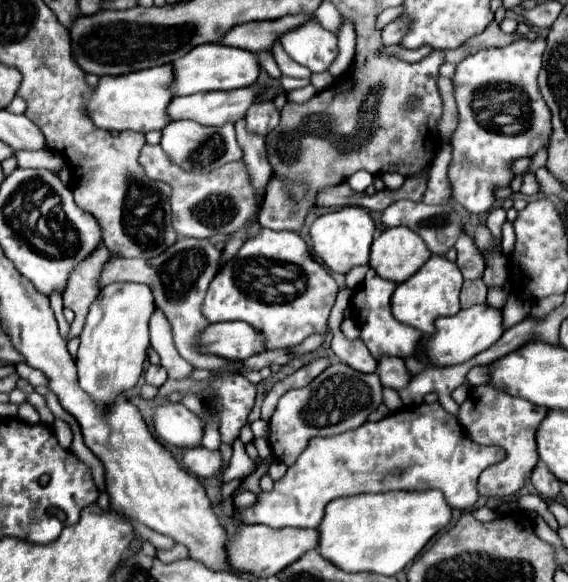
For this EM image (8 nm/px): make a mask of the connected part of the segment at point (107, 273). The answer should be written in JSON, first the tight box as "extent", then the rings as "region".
{"extent":[100,238,228,372],"region":[[[180,238],[174,246],[170,246],[166,252],[162,252],[156,258],[128,260],[128,258],[114,256],[102,270],[100,286],[112,284],[112,282],[144,282],[144,284],[148,284],[152,288],[156,308],[162,308],[164,316],[168,318],[168,322],[172,326],[174,344],[176,344],[176,350],[180,352],[180,356],[184,360],[188,360],[188,364],[192,364],[192,368],[206,368],[210,372],[218,372],[220,368],[228,366],[228,360],[202,354],[196,346],[196,336],[200,334],[200,330],[204,330],[208,326],[208,320],[202,316],[200,306],[206,296],[210,280],[220,270],[220,260],[222,260],[222,252],[216,250],[214,244],[210,244],[206,240],[198,240],[198,238]]]}

